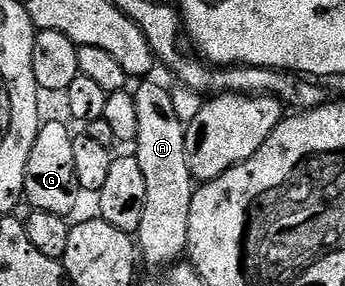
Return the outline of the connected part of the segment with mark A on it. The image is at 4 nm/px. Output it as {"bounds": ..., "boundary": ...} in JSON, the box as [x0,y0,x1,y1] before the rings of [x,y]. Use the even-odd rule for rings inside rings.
{"bounds":[133,80,197,268],"boundary":[[[143,80],[134,87],[137,104],[137,136],[133,156],[145,176],[145,213],[137,231],[137,250],[151,266],[166,268],[184,257],[189,240],[189,208],[197,186],[189,172],[185,152],[184,119],[179,119],[175,98],[159,82]]]}

